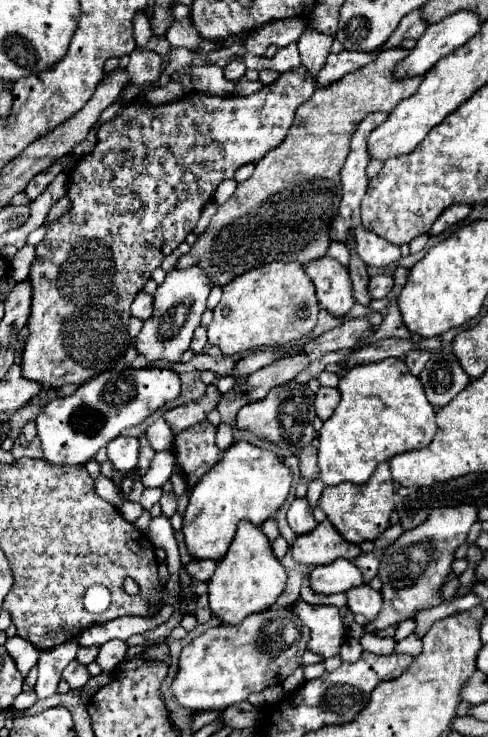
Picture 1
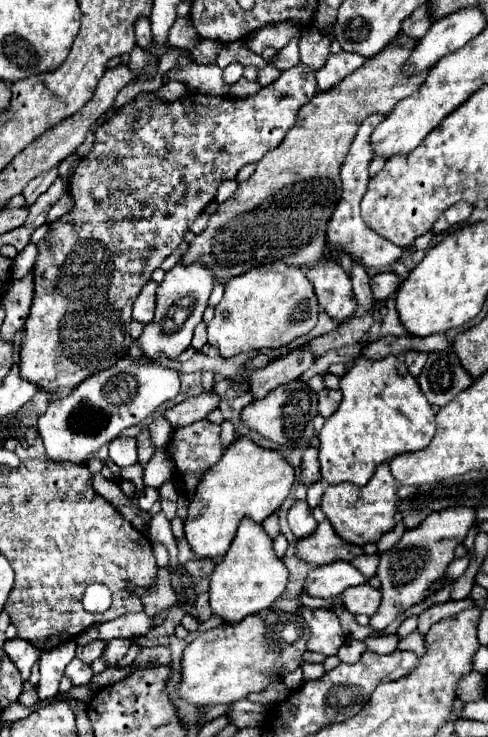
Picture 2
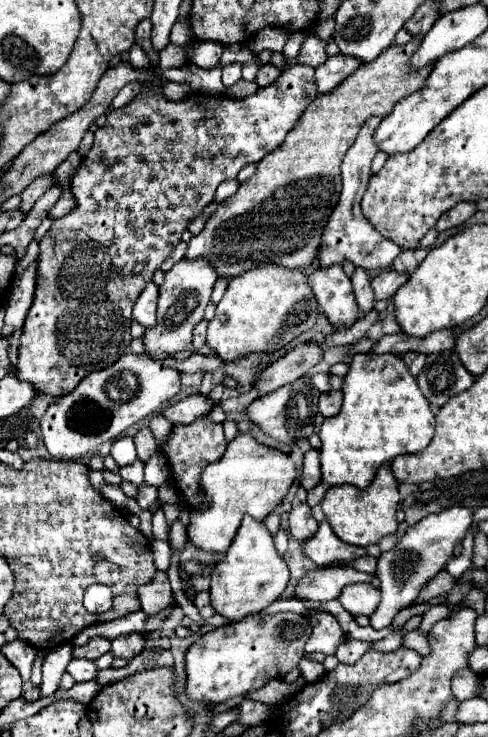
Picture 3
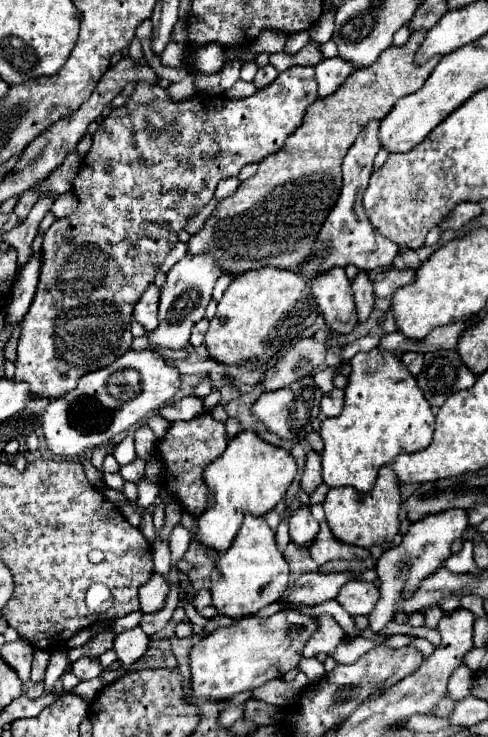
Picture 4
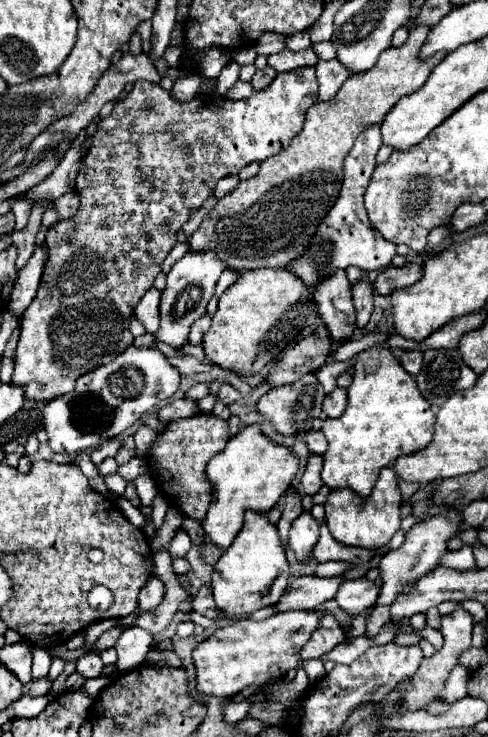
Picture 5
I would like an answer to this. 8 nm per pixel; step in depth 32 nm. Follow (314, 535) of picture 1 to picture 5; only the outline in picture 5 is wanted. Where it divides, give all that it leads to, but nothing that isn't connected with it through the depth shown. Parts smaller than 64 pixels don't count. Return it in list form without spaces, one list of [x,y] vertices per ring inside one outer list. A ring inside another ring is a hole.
[[[326,522],[320,524],[320,538],[312,550],[312,556],[318,564],[328,562],[328,560],[346,560],[346,562],[368,562],[374,554],[372,550],[366,548],[354,548],[354,546],[344,546],[342,542],[336,542],[334,536],[330,534]]]

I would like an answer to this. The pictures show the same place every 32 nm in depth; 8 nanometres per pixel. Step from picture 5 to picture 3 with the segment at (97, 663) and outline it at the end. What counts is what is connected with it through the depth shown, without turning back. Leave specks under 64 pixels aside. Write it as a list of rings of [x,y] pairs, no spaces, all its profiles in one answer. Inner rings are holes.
[[[74,658],[74,660],[68,664],[66,672],[68,672],[76,682],[88,682],[88,680],[94,680],[94,676],[96,676],[96,666],[94,666],[94,662],[90,662],[90,660]]]

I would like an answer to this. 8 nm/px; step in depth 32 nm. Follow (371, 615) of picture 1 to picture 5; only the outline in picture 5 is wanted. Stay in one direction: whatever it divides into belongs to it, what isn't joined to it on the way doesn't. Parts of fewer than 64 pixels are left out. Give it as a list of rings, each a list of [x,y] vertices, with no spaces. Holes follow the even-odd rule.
[[[358,578],[358,580],[346,580],[338,594],[336,602],[340,608],[344,608],[350,616],[356,614],[368,614],[378,600],[378,588],[374,582]]]

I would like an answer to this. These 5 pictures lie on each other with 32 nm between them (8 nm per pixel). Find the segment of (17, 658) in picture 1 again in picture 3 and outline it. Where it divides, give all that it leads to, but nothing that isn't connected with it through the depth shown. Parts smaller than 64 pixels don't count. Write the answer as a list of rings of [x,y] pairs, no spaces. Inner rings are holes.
[[[14,640],[14,642],[6,642],[2,646],[2,652],[18,668],[22,680],[28,682],[30,680],[30,668],[32,668],[32,662],[36,660],[38,650],[32,648],[32,644],[28,644],[26,640]]]

